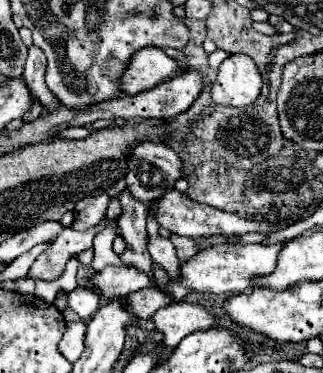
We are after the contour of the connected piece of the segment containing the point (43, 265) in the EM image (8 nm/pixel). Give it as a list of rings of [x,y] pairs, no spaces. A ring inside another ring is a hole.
[[[104,217],[104,223],[100,223],[100,227],[96,227],[96,231],[74,231],[74,229],[64,229],[54,241],[52,245],[34,261],[34,265],[30,267],[26,277],[32,279],[58,279],[64,273],[64,265],[68,263],[68,259],[74,253],[86,251],[88,247],[92,247],[92,239],[108,225],[110,221]]]

